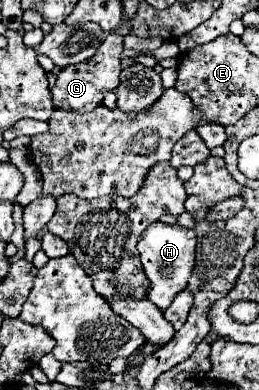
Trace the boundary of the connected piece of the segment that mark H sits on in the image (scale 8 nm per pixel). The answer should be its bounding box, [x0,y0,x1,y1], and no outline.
[138,221,196,311]

